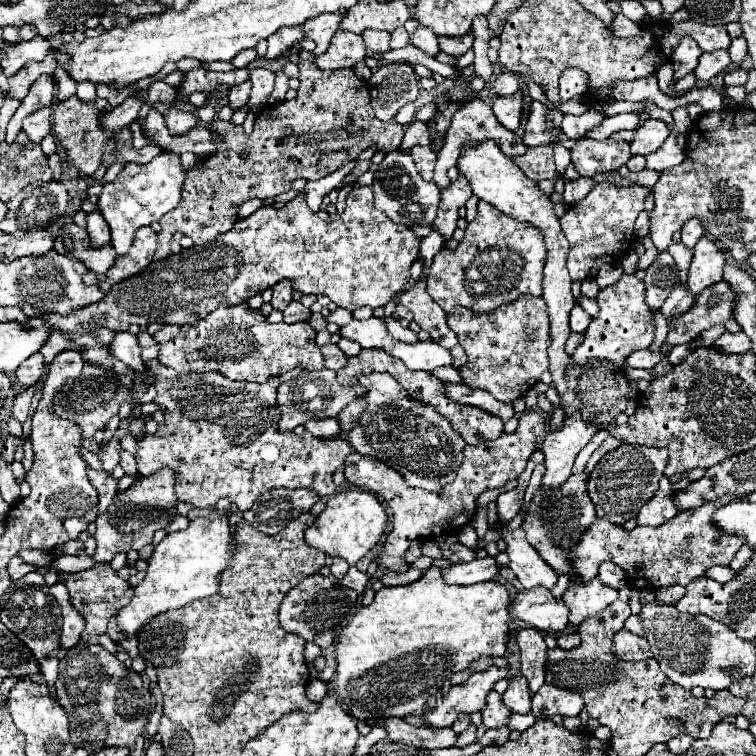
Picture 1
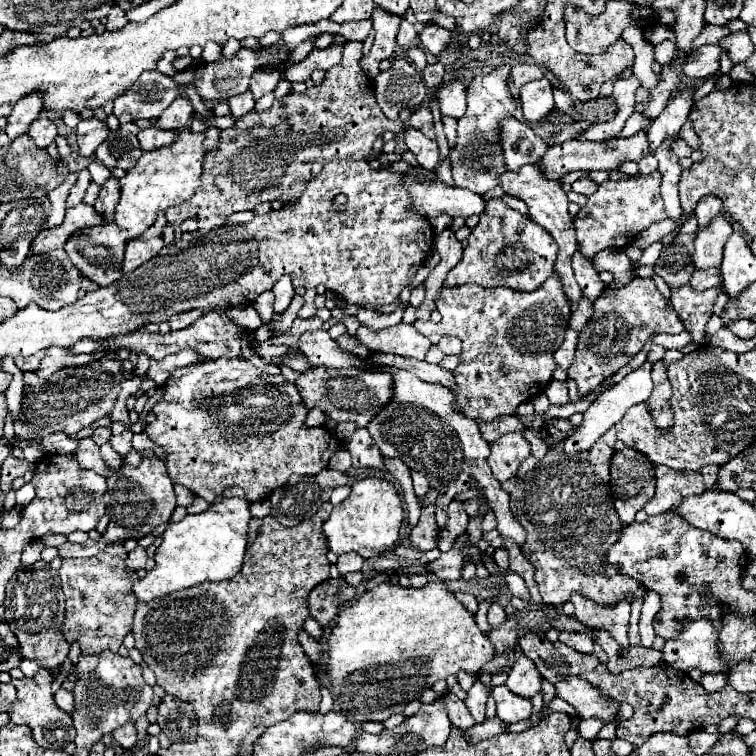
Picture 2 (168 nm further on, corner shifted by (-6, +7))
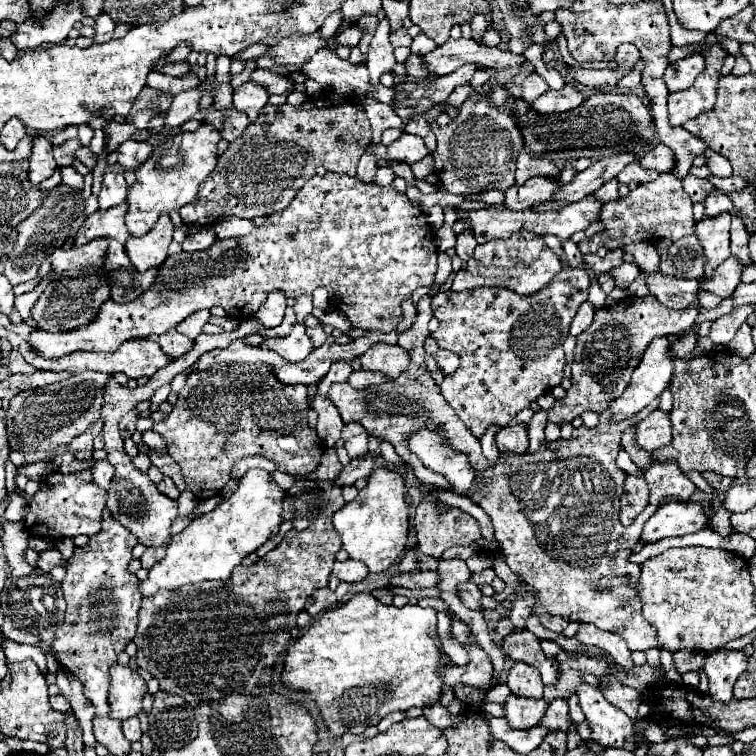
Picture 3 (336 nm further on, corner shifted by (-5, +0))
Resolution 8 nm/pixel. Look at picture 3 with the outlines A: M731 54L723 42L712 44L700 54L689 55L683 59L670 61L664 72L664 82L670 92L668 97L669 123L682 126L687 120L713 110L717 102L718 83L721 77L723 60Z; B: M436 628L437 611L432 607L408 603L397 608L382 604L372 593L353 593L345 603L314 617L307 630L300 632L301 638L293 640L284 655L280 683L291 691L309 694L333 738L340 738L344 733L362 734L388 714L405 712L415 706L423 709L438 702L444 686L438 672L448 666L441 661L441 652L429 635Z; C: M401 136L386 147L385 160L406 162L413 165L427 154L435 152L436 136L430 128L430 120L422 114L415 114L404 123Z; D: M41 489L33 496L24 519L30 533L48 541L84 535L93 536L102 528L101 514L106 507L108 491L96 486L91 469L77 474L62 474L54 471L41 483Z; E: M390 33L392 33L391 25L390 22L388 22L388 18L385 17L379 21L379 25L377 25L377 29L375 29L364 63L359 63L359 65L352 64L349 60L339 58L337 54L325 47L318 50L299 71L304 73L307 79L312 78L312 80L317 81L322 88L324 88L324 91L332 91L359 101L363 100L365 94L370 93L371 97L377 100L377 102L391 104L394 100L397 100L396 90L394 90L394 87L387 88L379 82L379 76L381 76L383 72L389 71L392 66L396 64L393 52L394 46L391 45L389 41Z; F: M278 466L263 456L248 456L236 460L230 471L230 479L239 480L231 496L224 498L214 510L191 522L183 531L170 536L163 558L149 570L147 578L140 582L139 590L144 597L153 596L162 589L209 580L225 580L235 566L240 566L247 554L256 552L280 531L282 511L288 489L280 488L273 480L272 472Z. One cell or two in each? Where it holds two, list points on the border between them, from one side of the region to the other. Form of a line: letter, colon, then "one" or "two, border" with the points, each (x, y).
A: two, border (701, 52), (704, 67), (693, 83), (670, 93)
B: one
C: two, border (404, 132), (417, 135), (429, 152)
D: one
E: two, border (364, 63), (363, 65), (368, 72), (369, 80), (373, 84), (378, 82)
F: two, border (271, 473), (265, 469), (251, 468), (238, 479)

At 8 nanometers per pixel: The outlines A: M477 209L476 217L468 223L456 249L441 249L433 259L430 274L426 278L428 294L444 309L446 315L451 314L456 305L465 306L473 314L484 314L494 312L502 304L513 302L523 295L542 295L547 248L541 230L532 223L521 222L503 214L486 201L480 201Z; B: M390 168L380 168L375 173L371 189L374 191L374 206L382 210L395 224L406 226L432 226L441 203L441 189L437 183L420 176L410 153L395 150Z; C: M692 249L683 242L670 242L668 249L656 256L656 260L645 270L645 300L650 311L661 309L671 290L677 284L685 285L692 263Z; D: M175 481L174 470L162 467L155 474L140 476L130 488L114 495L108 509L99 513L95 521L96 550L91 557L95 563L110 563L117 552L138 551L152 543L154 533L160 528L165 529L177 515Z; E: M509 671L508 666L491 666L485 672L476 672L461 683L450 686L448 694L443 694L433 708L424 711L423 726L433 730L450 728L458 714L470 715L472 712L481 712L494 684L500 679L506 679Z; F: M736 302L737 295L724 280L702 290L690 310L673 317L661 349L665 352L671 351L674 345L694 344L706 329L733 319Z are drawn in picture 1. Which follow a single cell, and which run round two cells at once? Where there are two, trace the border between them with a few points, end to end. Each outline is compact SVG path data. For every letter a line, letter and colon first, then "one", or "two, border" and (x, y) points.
A: one
B: one
C: two, border (668, 251), (677, 266), (679, 282)
D: one
E: one
F: one

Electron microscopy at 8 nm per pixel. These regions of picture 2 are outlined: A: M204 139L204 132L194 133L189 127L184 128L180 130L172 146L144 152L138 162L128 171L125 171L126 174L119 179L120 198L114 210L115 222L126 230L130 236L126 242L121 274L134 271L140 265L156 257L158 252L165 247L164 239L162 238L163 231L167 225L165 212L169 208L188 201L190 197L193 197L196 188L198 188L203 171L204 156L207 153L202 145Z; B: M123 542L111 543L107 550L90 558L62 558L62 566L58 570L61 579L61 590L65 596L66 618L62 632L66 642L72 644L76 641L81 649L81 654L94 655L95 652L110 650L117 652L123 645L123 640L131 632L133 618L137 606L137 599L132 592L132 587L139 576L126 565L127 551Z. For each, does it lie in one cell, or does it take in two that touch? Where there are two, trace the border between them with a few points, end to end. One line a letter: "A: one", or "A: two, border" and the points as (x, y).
A: two, border (164, 212), (161, 211), (141, 234), (130, 237)
B: one

